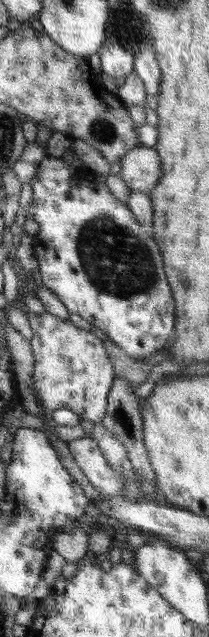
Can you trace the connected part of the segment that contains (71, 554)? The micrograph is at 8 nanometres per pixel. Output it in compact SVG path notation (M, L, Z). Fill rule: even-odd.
M73 524L60 529L60 533L56 533L53 550L60 553L67 562L77 562L82 556L89 553L88 539L90 531L76 527Z

